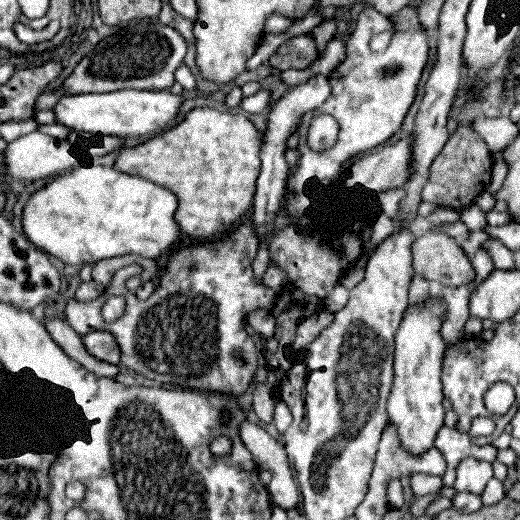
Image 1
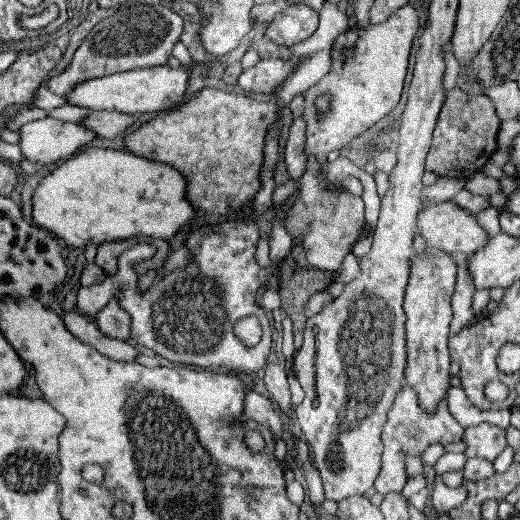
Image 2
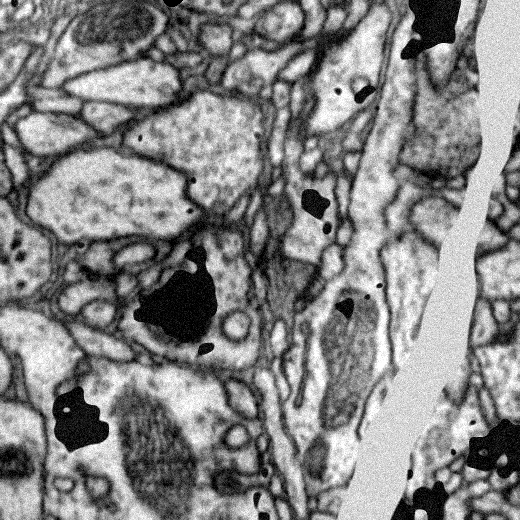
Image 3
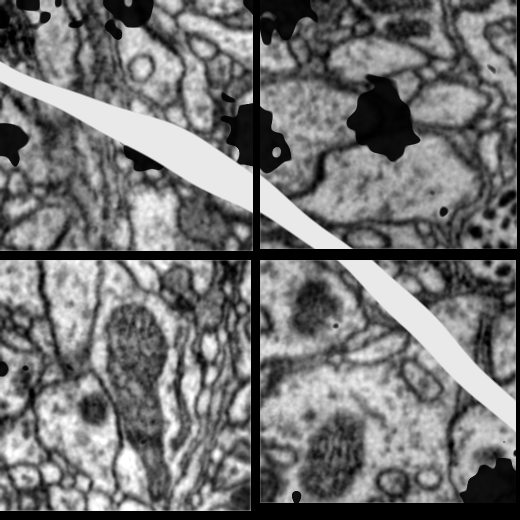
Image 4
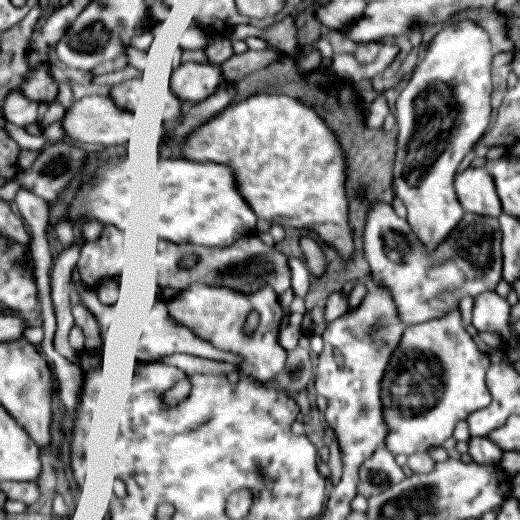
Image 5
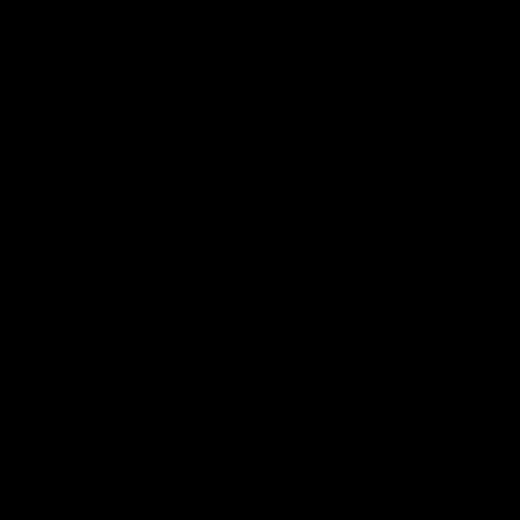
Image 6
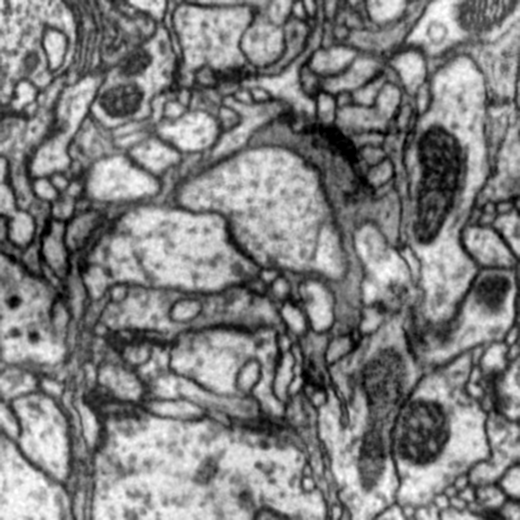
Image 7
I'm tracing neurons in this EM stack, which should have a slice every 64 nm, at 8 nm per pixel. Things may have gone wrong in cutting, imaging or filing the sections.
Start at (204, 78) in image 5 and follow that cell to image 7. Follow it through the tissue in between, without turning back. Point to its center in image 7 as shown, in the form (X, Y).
(197, 132)

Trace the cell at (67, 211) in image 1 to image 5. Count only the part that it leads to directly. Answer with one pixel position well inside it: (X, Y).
(188, 203)

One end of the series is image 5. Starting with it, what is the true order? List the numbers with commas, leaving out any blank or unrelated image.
5, 7, 4, 3, 2, 1

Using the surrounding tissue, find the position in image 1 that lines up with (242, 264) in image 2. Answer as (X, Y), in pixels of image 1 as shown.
(236, 288)

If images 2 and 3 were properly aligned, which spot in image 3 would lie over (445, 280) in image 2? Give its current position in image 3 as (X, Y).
(427, 275)

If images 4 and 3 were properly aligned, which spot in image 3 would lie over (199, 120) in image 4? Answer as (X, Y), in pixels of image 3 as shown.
(300, 139)

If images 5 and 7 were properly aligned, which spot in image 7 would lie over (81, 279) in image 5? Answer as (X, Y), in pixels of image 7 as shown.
(109, 334)

